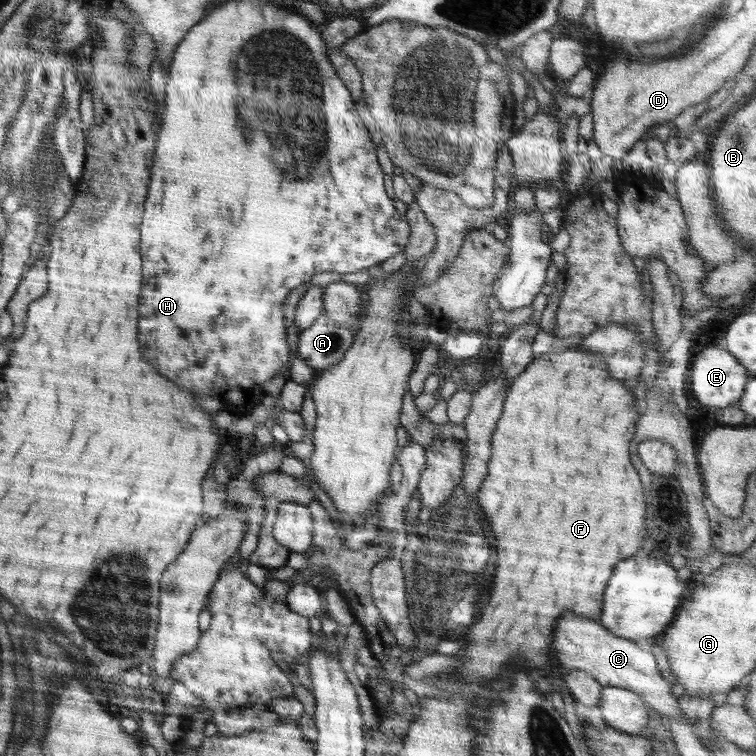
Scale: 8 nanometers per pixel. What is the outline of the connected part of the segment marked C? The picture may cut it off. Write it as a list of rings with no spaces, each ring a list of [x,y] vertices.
[[[566,612],[556,622],[551,643],[551,650],[556,660],[569,671],[586,671],[603,687],[618,686],[631,690],[649,704],[649,708],[652,708],[658,721],[662,723],[682,717],[679,698],[672,693],[672,685],[658,670],[654,654],[648,650],[642,650],[636,641],[614,636],[595,620]]]

